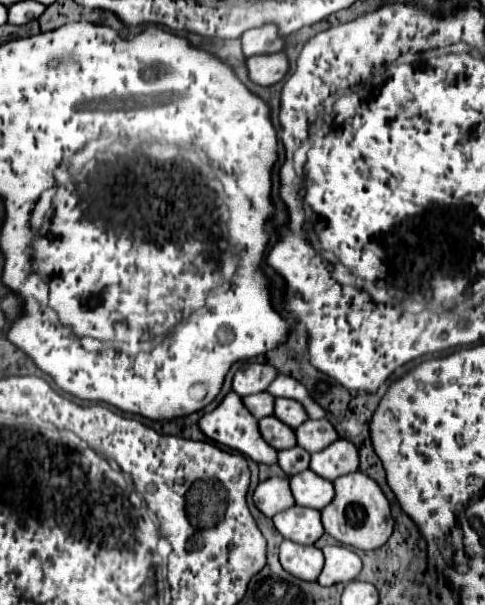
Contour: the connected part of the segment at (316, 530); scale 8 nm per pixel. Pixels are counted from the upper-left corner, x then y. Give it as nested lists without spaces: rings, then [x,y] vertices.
[[[293,505],[283,513],[277,513],[273,517],[273,523],[285,539],[301,545],[313,545],[323,535],[323,525],[319,517],[321,513],[317,509]]]

